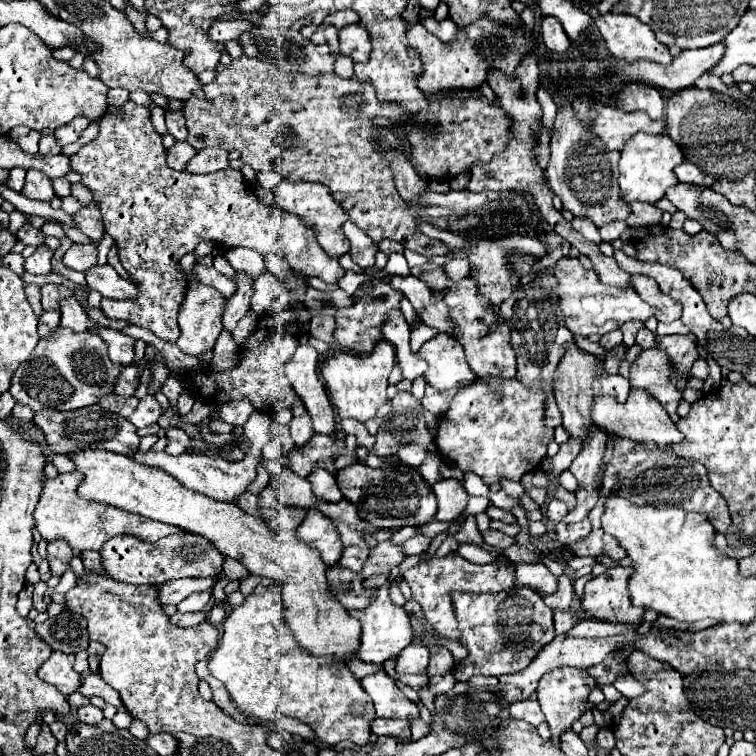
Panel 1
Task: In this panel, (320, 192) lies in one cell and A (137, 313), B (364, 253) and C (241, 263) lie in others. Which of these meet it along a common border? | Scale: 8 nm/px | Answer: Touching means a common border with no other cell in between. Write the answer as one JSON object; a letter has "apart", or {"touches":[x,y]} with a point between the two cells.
{"A":{"touches":[311,230]},"B":{"touches":[345,235]},"C":"apart"}

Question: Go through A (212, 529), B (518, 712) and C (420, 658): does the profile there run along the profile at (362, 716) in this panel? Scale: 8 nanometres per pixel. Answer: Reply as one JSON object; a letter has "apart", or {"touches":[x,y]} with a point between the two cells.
{"A":{"touches":[291,629]},"B":"apart","C":"apart"}

